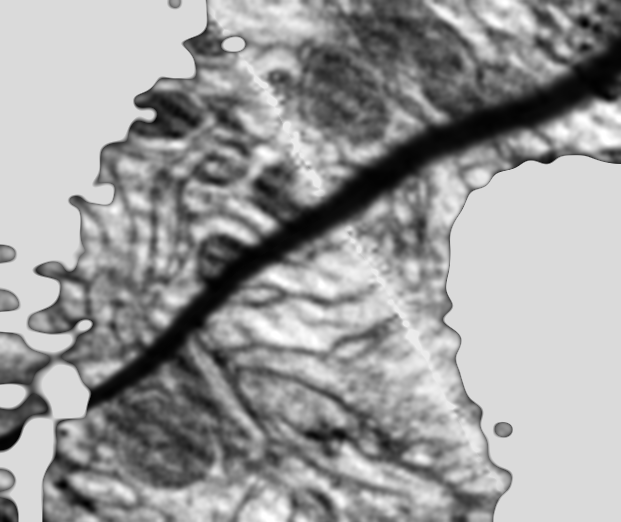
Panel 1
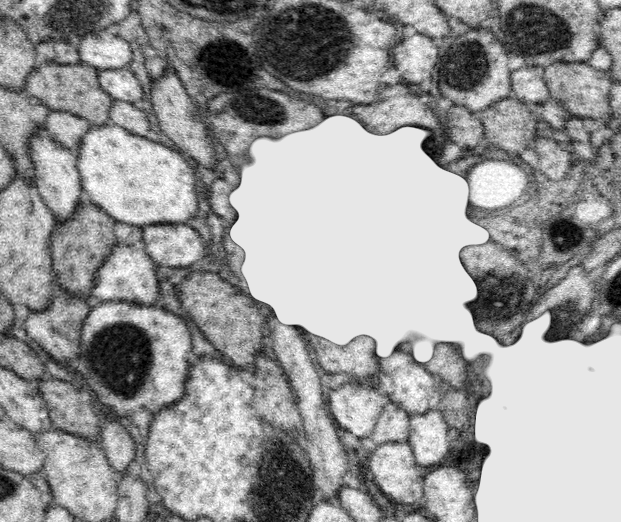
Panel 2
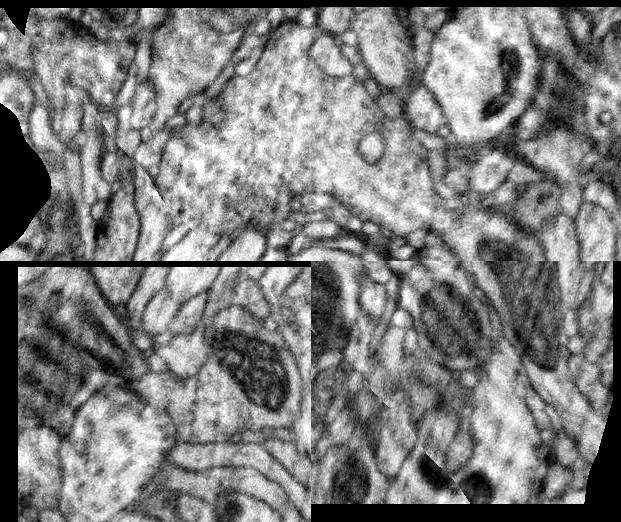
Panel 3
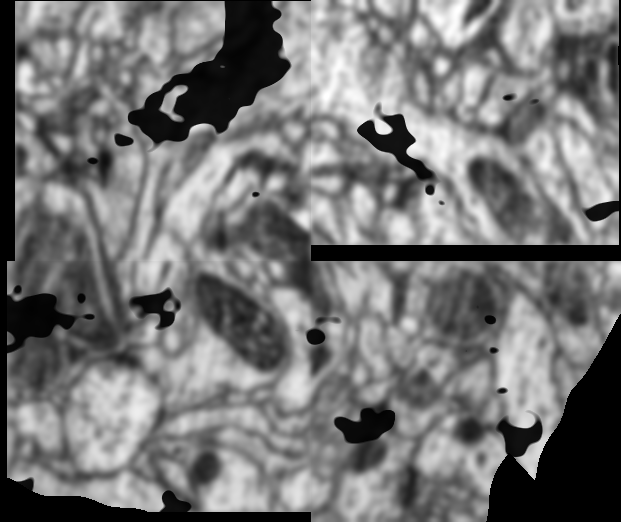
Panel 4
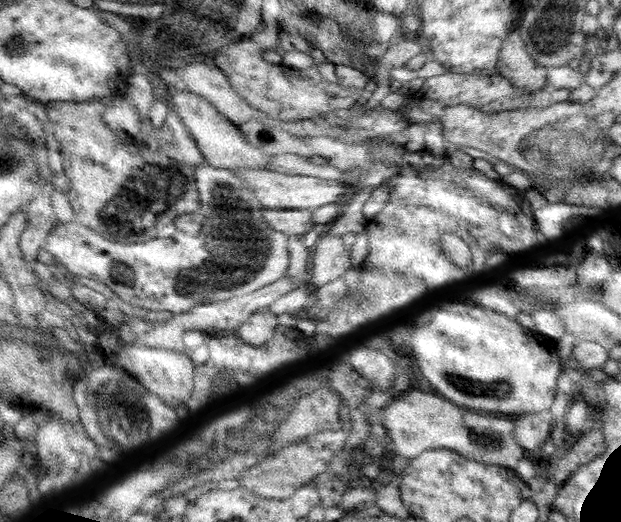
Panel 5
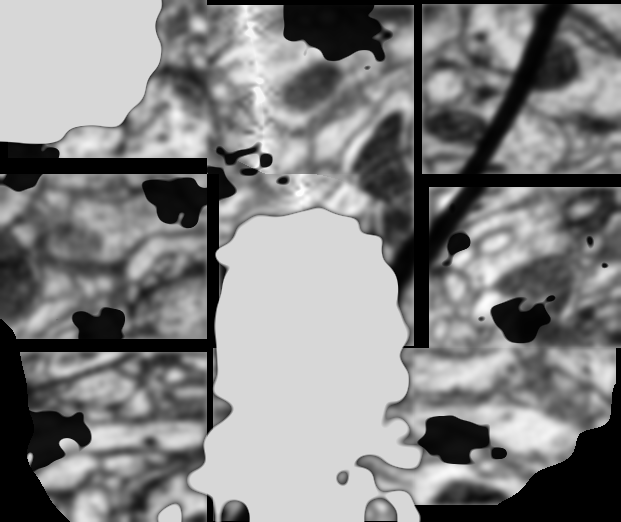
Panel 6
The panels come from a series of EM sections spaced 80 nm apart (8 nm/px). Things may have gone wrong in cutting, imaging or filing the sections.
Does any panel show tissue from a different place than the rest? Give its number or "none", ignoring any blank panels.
2

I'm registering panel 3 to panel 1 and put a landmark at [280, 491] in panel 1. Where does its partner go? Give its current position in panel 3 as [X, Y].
[36, 255]

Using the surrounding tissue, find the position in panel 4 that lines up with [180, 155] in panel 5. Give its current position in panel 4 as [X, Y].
[181, 284]

